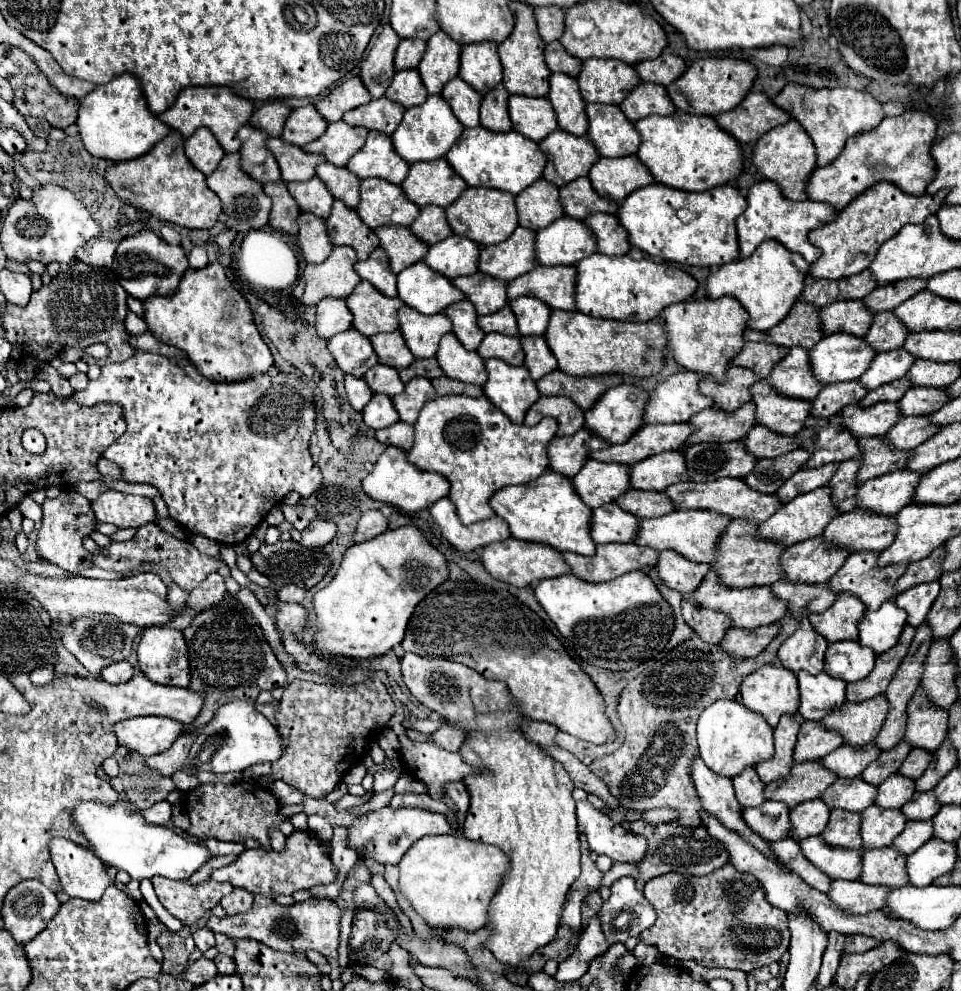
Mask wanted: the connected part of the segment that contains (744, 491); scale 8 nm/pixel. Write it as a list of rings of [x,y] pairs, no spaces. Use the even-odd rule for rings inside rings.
[[[718,479],[710,483],[676,483],[666,489],[668,497],[674,503],[674,509],[714,509],[718,513],[724,513],[732,519],[752,519],[754,523],[764,523],[764,519],[772,517],[784,503],[776,499],[776,495],[760,493],[744,483],[744,479]]]

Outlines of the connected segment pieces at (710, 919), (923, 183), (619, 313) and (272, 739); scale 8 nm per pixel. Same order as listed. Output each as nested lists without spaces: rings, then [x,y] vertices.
[[[730,863],[702,877],[682,873],[660,875],[646,883],[644,895],[654,905],[658,919],[650,929],[642,931],[640,939],[654,945],[662,955],[680,961],[692,959],[702,967],[730,967],[750,973],[756,967],[766,967],[780,961],[780,957],[788,951],[788,915],[784,915],[784,911],[778,911],[778,907],[772,907],[766,901],[764,889],[758,887],[756,877],[736,871]]]
[[[910,109],[900,117],[884,117],[872,131],[860,133],[846,141],[838,159],[826,167],[818,167],[808,181],[808,197],[812,201],[824,201],[838,211],[848,207],[852,199],[864,193],[868,187],[890,181],[910,195],[920,195],[932,183],[936,163],[932,163],[932,143],[936,137],[936,119],[924,111]]]
[[[594,253],[582,259],[576,269],[578,311],[614,321],[652,321],[660,315],[660,311],[664,311],[664,307],[692,297],[698,287],[692,275],[674,265],[658,263],[654,259],[632,259],[628,255],[608,257],[602,253]]]
[[[232,701],[218,709],[216,717],[204,725],[204,731],[196,737],[192,745],[192,753],[188,755],[188,763],[184,763],[182,771],[194,775],[198,771],[212,771],[212,773],[230,773],[230,771],[244,771],[254,763],[276,761],[280,759],[284,745],[280,743],[280,733],[276,727],[260,715],[254,705],[246,701]]]

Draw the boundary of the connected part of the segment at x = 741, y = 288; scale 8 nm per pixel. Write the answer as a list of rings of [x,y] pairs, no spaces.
[[[764,241],[748,259],[730,261],[718,267],[716,273],[710,273],[708,297],[710,299],[718,299],[724,295],[736,297],[750,315],[748,327],[756,331],[768,331],[772,329],[772,325],[778,325],[788,315],[792,305],[798,301],[800,291],[804,289],[802,283],[804,277],[808,275],[808,267],[810,265],[802,255],[788,251],[782,243]]]

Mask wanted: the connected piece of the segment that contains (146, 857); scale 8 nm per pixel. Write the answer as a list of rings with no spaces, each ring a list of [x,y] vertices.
[[[120,799],[120,803],[116,805],[102,805],[102,803],[96,803],[96,801],[84,801],[80,803],[74,813],[72,813],[72,819],[74,823],[80,825],[82,833],[88,837],[90,841],[90,847],[94,851],[94,855],[102,861],[102,863],[108,863],[116,869],[124,869],[128,871],[128,875],[132,879],[152,879],[154,875],[162,875],[162,877],[168,877],[168,879],[188,879],[192,873],[196,873],[202,865],[206,865],[210,859],[214,859],[214,855],[204,847],[204,845],[198,845],[198,843],[188,843],[186,839],[182,839],[174,829],[170,827],[164,827],[164,825],[152,825],[148,823],[140,811],[136,813],[130,813],[128,811],[128,801],[126,799]]]

